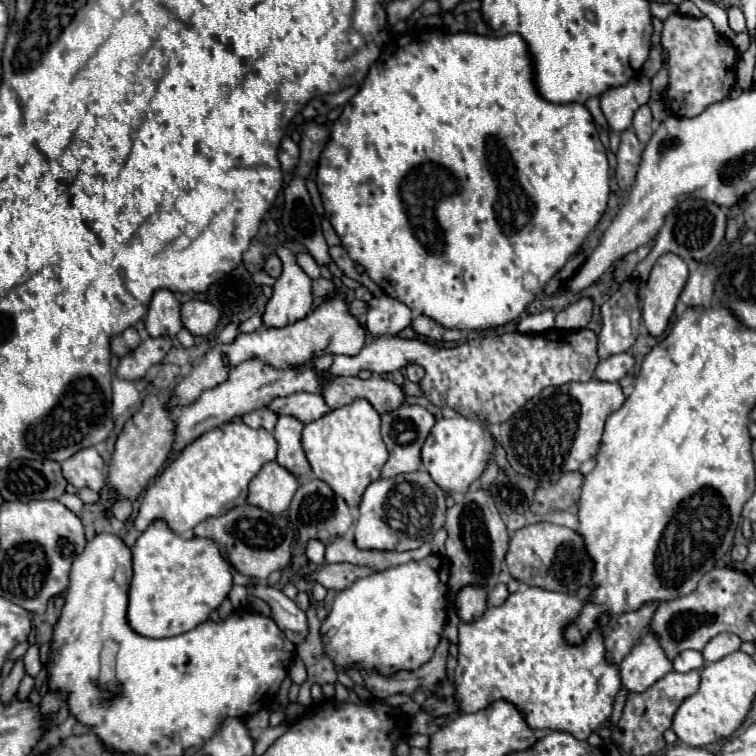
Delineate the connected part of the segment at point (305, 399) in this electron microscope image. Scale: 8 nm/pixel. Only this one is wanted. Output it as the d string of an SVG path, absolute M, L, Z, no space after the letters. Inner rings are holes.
M299 391L299 393L287 395L287 397L277 397L275 401L271 401L269 409L277 415L297 417L303 423L311 423L331 411L329 405L325 403L323 395L307 393L307 391Z

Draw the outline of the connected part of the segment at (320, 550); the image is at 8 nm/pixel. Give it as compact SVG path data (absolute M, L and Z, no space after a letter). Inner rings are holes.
M309 539L307 547L305 547L305 553L307 553L311 563L315 563L315 565L325 563L325 545L319 539Z

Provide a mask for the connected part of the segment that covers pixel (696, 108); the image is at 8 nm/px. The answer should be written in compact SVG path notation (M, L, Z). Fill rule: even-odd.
M673 13L663 23L661 45L669 51L669 85L665 89L665 105L671 115L697 117L709 105L725 101L735 85L737 49L721 37L707 17L689 17Z

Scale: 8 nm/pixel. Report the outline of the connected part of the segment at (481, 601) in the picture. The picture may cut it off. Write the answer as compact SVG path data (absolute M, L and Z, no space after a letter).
M461 589L455 599L457 615L463 623L471 623L479 619L487 609L487 593L485 589Z

